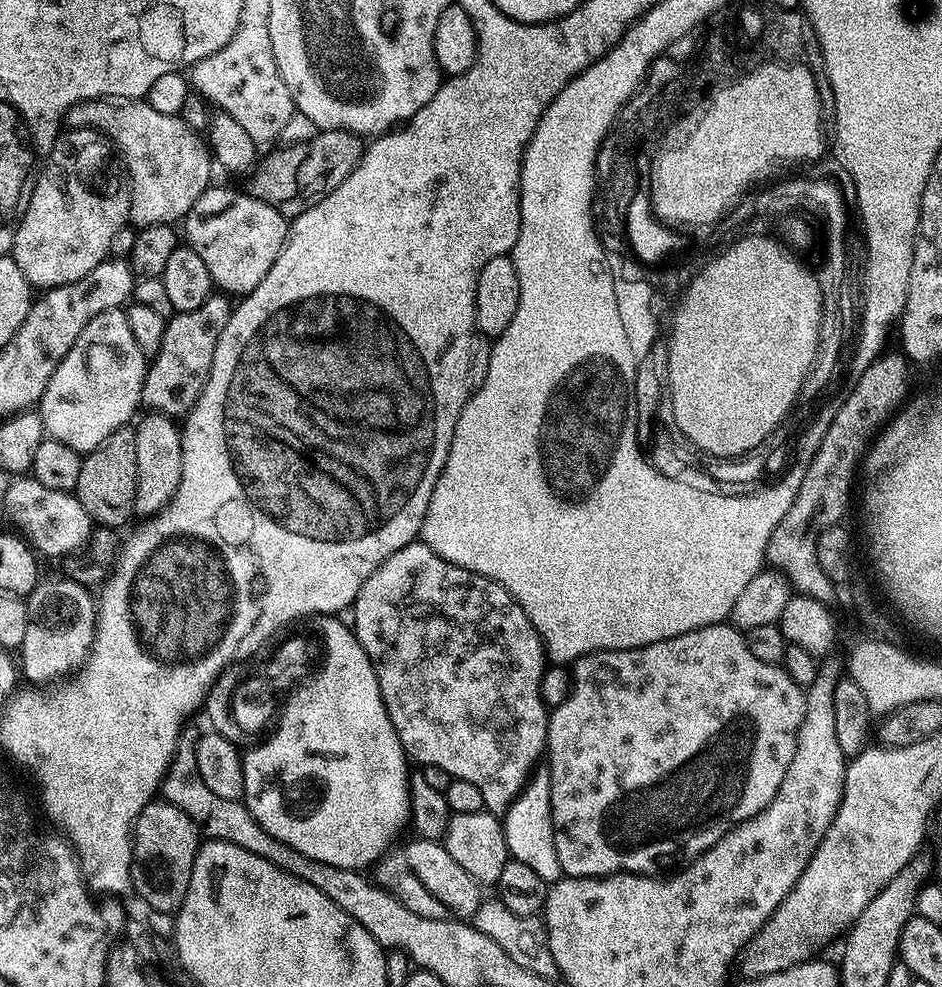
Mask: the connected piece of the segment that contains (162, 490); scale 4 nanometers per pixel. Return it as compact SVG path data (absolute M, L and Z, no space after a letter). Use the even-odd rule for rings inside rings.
M148 412L142 416L134 424L134 458L138 458L138 486L132 510L137 517L151 518L171 502L178 490L178 482L182 478L181 429L171 417L162 416L159 412Z

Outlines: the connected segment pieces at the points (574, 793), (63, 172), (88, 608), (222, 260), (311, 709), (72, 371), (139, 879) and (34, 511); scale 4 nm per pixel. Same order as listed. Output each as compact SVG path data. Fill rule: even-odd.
M731 623L715 624L706 626L698 630L690 630L678 638L670 638L662 642L654 642L650 646L641 648L631 648L630 650L610 650L609 652L591 652L581 660L571 665L572 689L568 692L568 697L561 702L557 708L551 709L548 717L548 743L546 745L546 767L550 778L550 806L552 807L552 825L554 826L554 850L558 850L558 866L564 876L577 876L578 878L590 878L591 876L613 876L619 872L633 872L639 876L663 877L665 874L675 873L677 870L689 865L693 860L698 859L707 848L714 846L725 834L741 824L743 820L749 820L751 816L757 816L767 804L778 794L778 788L782 786L782 780L786 778L786 772L790 770L790 762L794 762L796 753L796 743L798 742L798 732L802 726L802 718L806 714L804 698L805 689L800 688L792 679L784 673L780 664L767 664L758 662L754 654L750 654L750 646L746 646L744 641L745 633L738 628L733 628Z
M73 128L65 131L39 169L30 202L20 215L12 239L12 260L36 290L66 286L67 283L86 278L86 274L90 274L96 266L109 259L110 242L114 242L114 234L118 234L118 230L129 223L128 211L131 205L129 181L108 137L94 128Z
M62 578L61 581L46 580L37 583L34 591L29 592L26 597L28 625L26 626L26 638L22 638L18 649L18 660L22 665L23 679L25 676L28 679L25 681L32 686L48 686L79 672L88 660L92 640L96 637L97 601L94 599L93 593L89 589L83 588L78 582L67 578Z
M210 186L182 221L182 236L187 247L202 258L210 270L213 285L232 298L243 298L254 291L258 282L270 274L270 266L283 250L288 237L289 221L274 206L256 196L235 196L224 188Z
M335 615L318 616L318 626L320 632L324 632L324 640L328 640L328 668L324 668L324 676L320 676L320 680L316 680L316 684L312 684L312 688L304 688L304 692L300 692L300 696L296 696L296 700L292 700L292 704L282 704L282 711L271 729L271 732L273 731L272 737L269 740L261 739L259 743L249 747L243 753L244 798L242 803L248 807L250 814L258 822L258 826L262 826L262 830L266 830L266 834L274 834L274 838L278 838L278 842L286 842L286 846L294 846L294 850L298 850L298 854L306 854L306 858L314 858L318 862L326 862L330 866L364 870L367 869L367 864L368 867L375 865L376 861L393 847L394 841L392 839L399 834L403 824L405 827L409 823L408 782L410 771L408 772L408 767L410 767L410 761L404 755L402 742L386 714L386 706L382 702L382 690L378 686L378 674L374 674L374 666L370 662L366 650L362 650L355 631L342 626L342 622Z
M114 308L98 314L82 330L76 344L62 358L40 398L38 411L45 437L62 442L81 454L93 452L98 446L102 446L102 442L106 442L106 438L110 438L110 434L114 434L114 430L125 427L137 415L136 408L141 407L140 395L145 371L146 357L142 350L138 350L134 334L130 334L126 311Z
M163 798L153 799L147 804L136 819L134 832L144 832L144 836L134 836L132 841L132 887L135 895L141 896L154 912L175 913L180 904L186 898L186 890L190 886L190 874L194 870L194 858L196 851L202 843L202 833L178 806L167 804Z
M31 478L13 479L2 497L2 504L9 518L21 528L17 529L41 557L67 558L79 553L94 531L94 521L90 514L86 514L76 495L62 490L46 490L46 486Z

